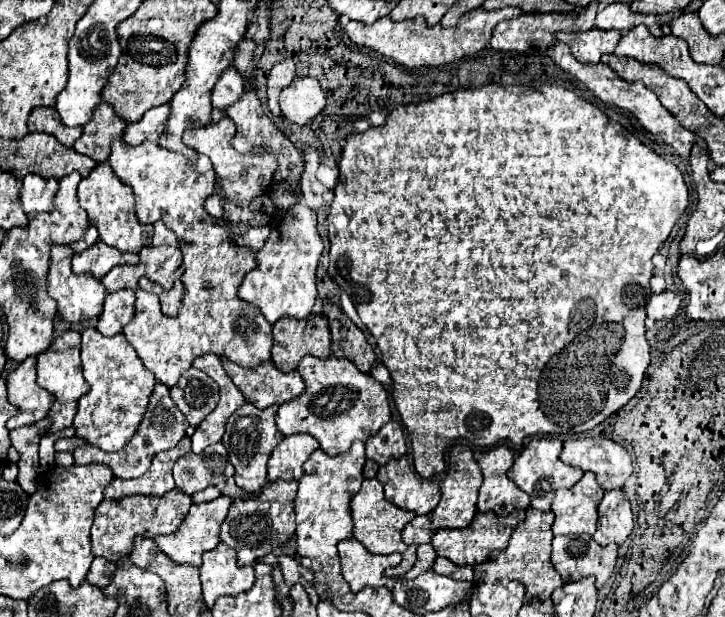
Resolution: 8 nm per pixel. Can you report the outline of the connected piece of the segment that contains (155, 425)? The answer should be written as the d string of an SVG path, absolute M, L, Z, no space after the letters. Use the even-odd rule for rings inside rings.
M161 382L155 384L155 390L149 398L149 406L147 406L147 412L141 420L141 426L137 430L137 434L133 436L133 440L121 448L119 452L115 454L109 454L109 452L103 452L99 450L97 446L81 446L81 448L75 448L73 452L73 458L75 458L75 464L105 464L111 468L113 476L115 478L139 478L143 476L149 466L151 466L151 460L155 454L163 452L163 450L171 450L173 446L177 446L177 442L185 436L185 430L187 430L187 422L185 422L185 416L179 412L179 408L175 406L175 402L171 400L169 396L169 388Z

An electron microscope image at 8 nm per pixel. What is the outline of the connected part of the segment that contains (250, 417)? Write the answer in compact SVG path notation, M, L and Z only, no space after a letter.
M245 404L239 408L227 422L227 430L223 436L223 444L227 448L229 460L235 466L235 482L249 494L257 494L267 482L267 460L273 448L283 440L283 434L275 428L275 412L277 408L259 410L253 404Z

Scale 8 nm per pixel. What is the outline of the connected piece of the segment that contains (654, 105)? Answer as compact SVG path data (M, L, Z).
M557 42L553 48L549 48L547 54L549 54L563 70L575 74L575 76L579 78L579 82L583 82L601 102L611 104L611 106L617 106L617 108L623 108L623 110L629 110L649 134L661 136L663 142L669 144L669 146L673 146L679 156L689 158L693 144L699 144L699 146L703 146L703 150L707 150L705 142L703 142L697 134L693 134L691 130L683 128L683 126L671 116L671 112L659 102L659 98L657 98L647 86L643 86L641 82L637 82L637 84L627 84L625 80L617 78L617 74L615 74L611 68L607 68L605 64L601 64L601 62L599 62L599 64L581 64L579 60L575 60L575 56L571 54L571 50L569 50L565 44L561 44L561 42Z

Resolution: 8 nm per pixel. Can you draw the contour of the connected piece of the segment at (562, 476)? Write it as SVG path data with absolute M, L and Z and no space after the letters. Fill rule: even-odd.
M533 438L527 444L527 448L515 458L513 468L507 472L507 476L521 490L525 490L529 494L529 498L531 498L529 506L535 508L535 510L547 512L549 506L551 506L551 500L553 500L555 492L559 488L571 488L571 486L575 486L581 480L581 476L583 476L583 472L579 468L571 468L571 466L567 466L567 464L561 462L561 458L559 458L561 450L563 450L563 442L557 440L557 438L553 438L553 440L549 440L549 438Z

